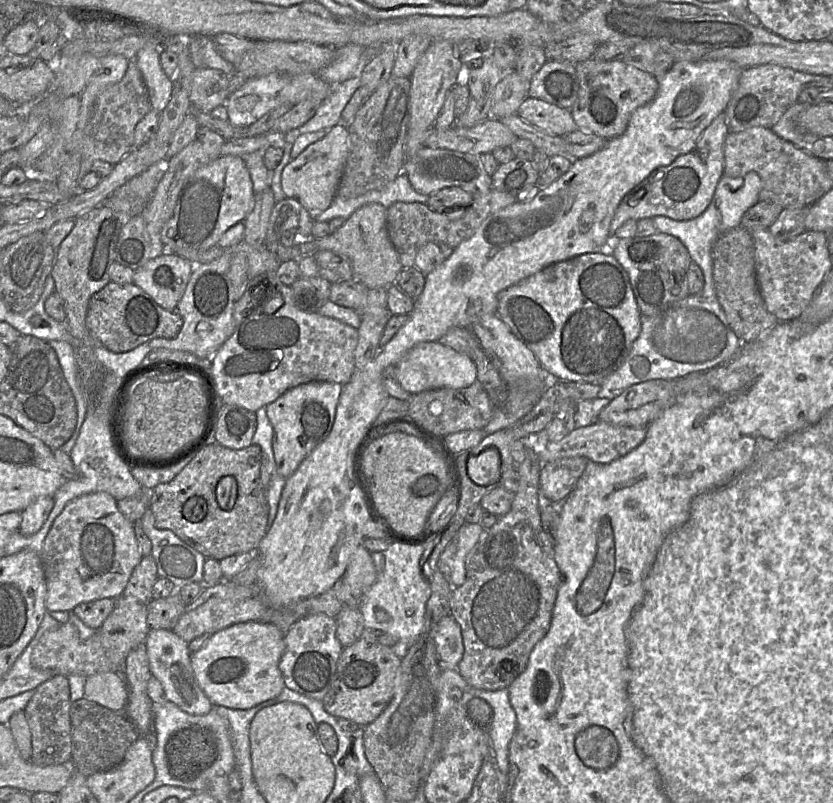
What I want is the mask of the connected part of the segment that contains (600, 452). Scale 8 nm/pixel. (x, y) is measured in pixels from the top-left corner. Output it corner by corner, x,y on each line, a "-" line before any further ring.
598,421
586,427
576,427
559,441
549,441
546,431
528,435
528,445
533,447
542,463
562,458
585,457
597,463
610,463
637,448
646,437
646,427
622,427

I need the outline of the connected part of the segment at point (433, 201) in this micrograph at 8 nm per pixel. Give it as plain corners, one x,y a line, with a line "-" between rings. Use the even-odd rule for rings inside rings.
460,187
443,188
429,195
428,206
431,210
444,214
450,219
463,216
472,204
473,196

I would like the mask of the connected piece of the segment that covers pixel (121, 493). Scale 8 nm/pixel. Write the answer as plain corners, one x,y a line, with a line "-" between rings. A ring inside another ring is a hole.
89,395
89,405
79,436
70,452
70,458
78,470
78,479
69,479
53,495
54,505
40,530
33,535
24,535
16,531
10,535
5,546
5,555
12,555
21,550
31,550
40,555
44,539
55,518
71,500
94,492
107,492
116,501
140,495
142,486
133,477
128,468
116,453
110,438
109,416
110,405
96,405
97,399

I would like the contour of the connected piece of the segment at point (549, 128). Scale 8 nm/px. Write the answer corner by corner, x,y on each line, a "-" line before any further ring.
530,96
520,105
518,115
554,136
562,137
579,129
569,110

